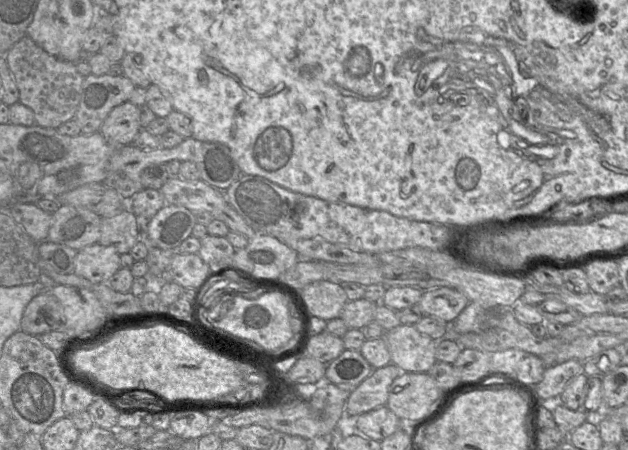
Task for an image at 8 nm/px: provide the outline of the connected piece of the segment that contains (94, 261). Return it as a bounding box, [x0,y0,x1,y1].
[73,243,121,283]

